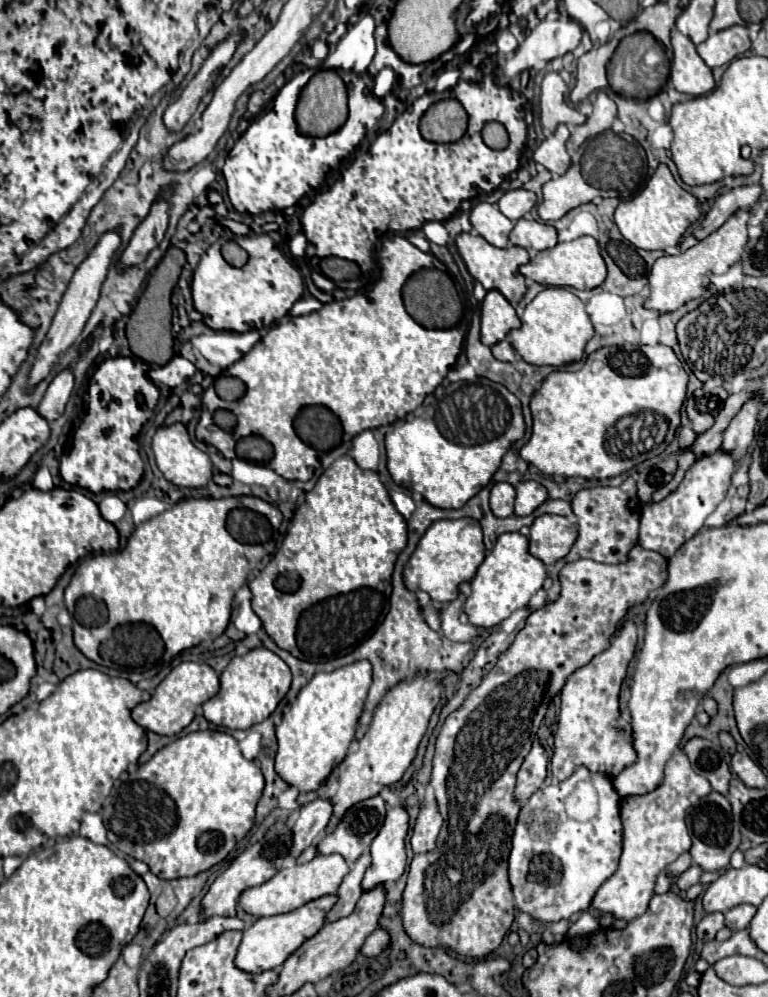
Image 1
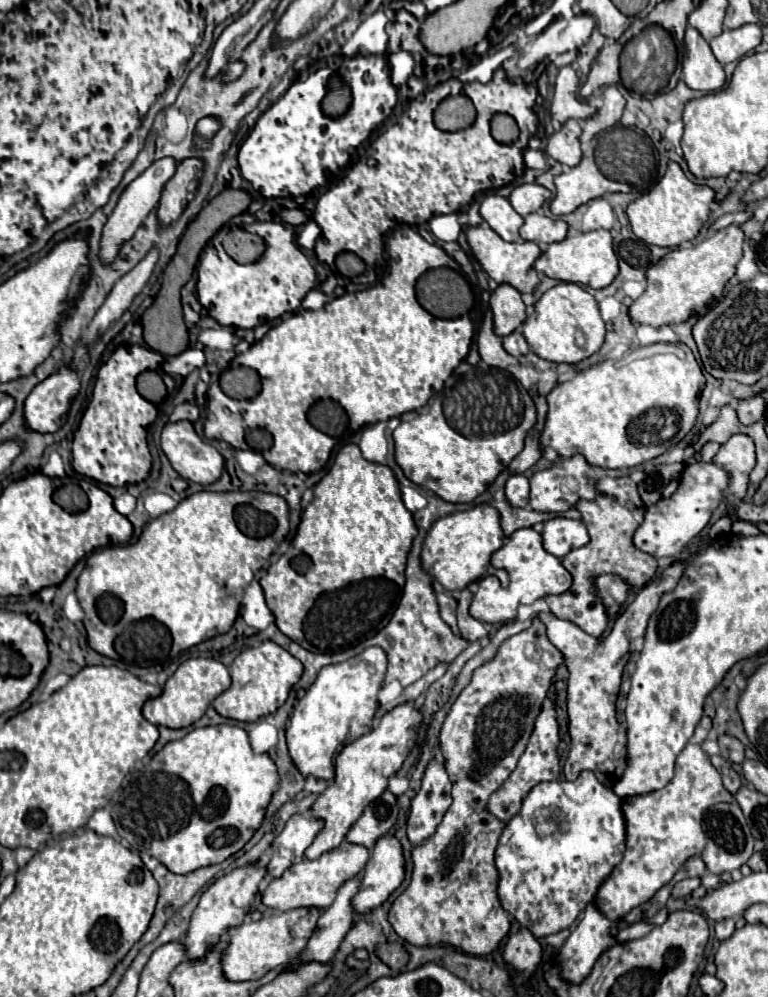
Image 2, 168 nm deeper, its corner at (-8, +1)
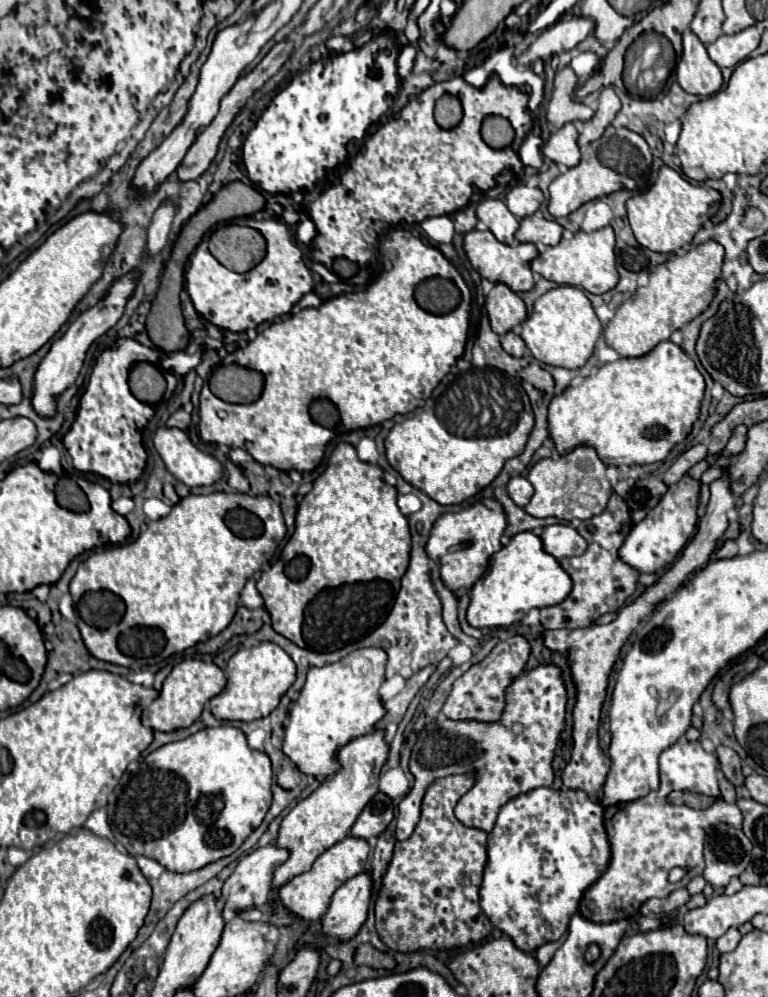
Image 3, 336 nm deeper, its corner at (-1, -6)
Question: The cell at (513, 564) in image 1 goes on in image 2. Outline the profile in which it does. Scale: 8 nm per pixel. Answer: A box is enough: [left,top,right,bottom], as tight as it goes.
[471,529,571,623]

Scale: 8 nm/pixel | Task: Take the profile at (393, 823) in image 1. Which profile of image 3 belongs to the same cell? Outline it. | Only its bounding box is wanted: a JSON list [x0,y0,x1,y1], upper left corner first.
[322,870,374,940]

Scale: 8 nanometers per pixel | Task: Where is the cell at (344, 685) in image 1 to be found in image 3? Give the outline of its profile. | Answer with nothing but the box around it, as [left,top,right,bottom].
[282,648,386,778]

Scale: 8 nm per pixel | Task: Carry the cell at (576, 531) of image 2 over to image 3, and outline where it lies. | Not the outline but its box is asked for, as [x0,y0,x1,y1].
[542,524,586,560]

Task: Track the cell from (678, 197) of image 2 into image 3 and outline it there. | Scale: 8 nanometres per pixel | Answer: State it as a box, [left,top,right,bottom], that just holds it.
[626,166,722,254]

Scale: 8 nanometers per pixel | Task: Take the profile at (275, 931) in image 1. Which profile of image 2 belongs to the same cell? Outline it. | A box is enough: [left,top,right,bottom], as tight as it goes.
[223,909,319,981]

